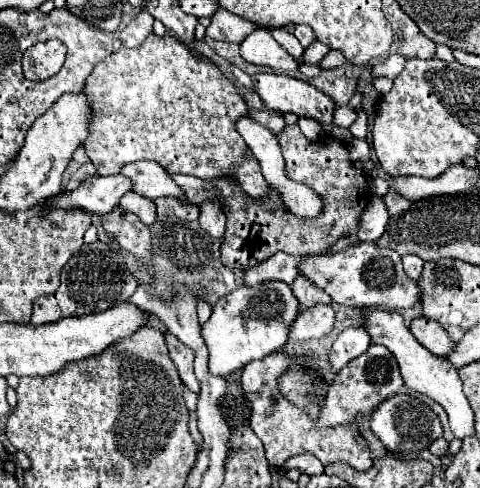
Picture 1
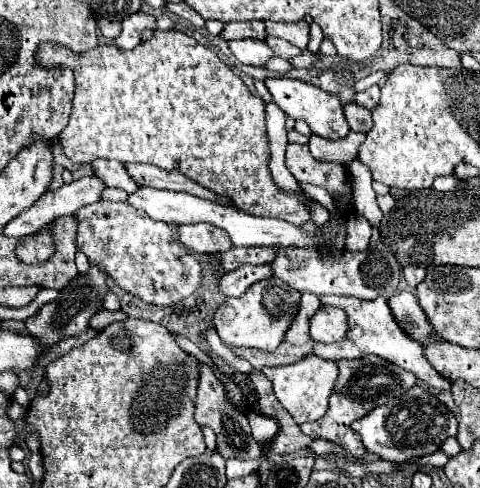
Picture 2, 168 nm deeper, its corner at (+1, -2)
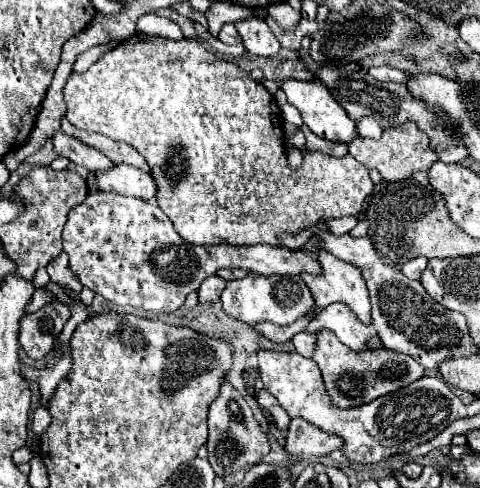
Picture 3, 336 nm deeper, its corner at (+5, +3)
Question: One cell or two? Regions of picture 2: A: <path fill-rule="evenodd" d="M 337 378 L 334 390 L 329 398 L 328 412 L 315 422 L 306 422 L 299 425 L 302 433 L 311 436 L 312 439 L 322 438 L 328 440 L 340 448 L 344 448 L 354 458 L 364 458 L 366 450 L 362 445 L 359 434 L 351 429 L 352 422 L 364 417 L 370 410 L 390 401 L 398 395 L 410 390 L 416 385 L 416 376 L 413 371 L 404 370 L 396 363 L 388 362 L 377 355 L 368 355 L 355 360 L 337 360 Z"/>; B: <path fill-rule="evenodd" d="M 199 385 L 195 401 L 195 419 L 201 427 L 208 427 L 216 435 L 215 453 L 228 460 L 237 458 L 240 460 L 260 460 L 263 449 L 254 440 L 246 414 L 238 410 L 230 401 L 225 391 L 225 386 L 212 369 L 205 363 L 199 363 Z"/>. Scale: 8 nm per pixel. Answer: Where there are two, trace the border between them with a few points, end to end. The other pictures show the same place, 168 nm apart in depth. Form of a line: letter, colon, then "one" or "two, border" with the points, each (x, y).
A: one
B: one

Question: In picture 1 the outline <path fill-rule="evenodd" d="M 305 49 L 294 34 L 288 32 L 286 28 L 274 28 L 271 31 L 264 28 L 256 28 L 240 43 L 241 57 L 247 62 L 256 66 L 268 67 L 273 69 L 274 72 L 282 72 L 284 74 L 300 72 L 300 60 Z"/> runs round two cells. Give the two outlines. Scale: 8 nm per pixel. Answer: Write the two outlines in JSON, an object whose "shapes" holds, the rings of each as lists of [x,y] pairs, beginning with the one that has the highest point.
{"shapes":[[[[256,28],[240,43],[240,54],[247,62],[273,69],[274,72],[300,72],[300,61],[280,46],[271,31]]],[[[274,28],[274,30],[271,30],[271,34],[275,38],[275,41],[280,46],[283,46],[293,58],[296,58],[297,61],[302,59],[306,48],[303,48],[294,34],[288,32],[286,28]]]]}

